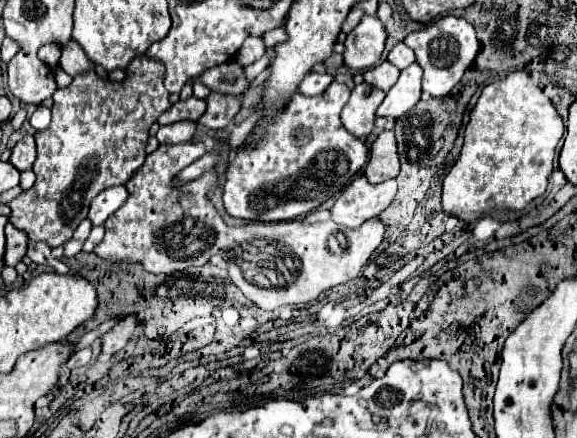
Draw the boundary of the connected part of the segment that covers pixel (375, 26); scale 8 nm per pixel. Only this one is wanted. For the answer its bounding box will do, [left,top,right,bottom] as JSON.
[344,16,386,70]

